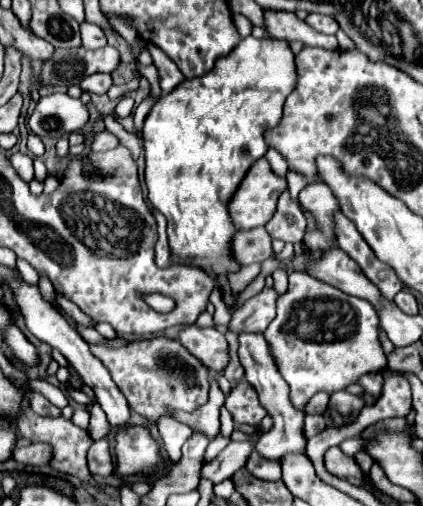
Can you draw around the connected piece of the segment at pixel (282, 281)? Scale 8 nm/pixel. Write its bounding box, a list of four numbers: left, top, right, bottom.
[272,269,288,295]

